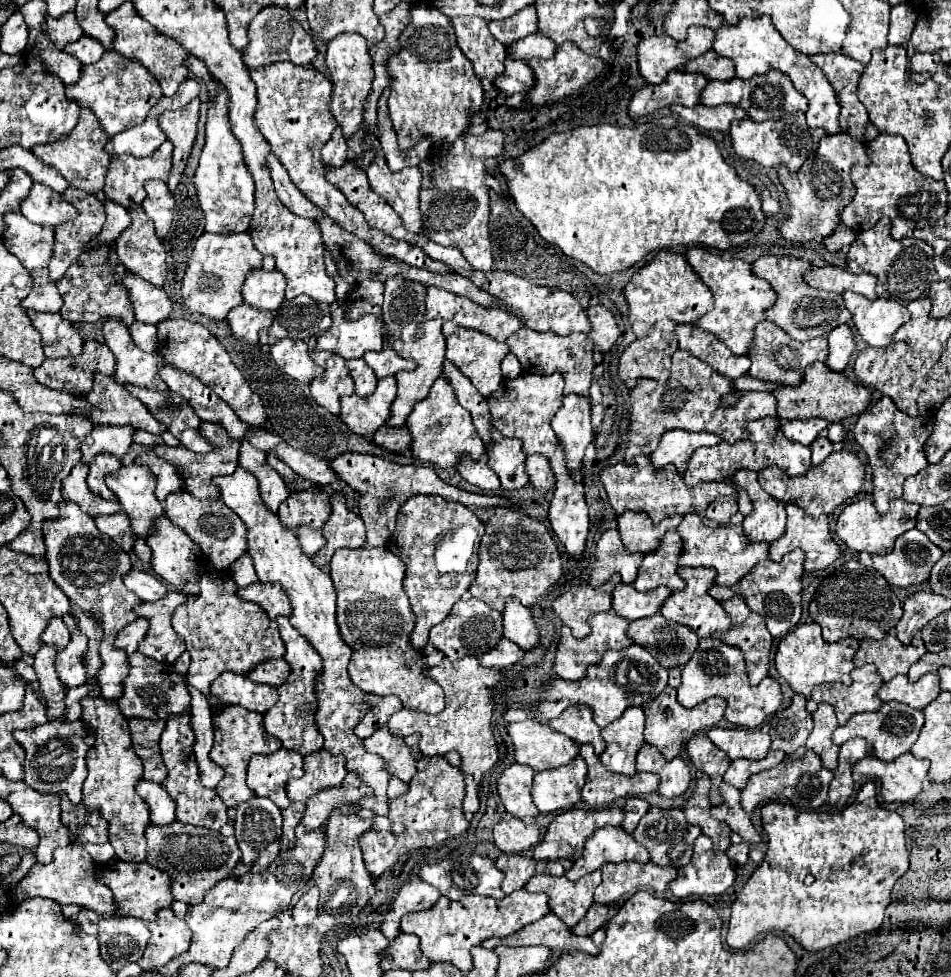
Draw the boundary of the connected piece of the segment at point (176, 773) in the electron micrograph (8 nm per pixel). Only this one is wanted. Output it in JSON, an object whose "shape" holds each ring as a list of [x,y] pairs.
{"shape":[[[190,714],[172,716],[168,720],[168,726],[166,726],[162,738],[160,738],[160,748],[162,748],[164,764],[168,768],[166,790],[168,790],[168,794],[178,804],[178,808],[176,808],[176,820],[192,824],[192,826],[220,830],[228,822],[228,816],[226,816],[228,808],[224,806],[222,798],[216,794],[216,790],[210,790],[210,788],[202,786],[192,744],[194,744],[194,734],[192,734],[192,728],[190,728]]]}

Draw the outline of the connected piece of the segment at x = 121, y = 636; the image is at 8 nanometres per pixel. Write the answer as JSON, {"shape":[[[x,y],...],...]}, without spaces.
{"shape":[[[138,618],[136,622],[128,624],[124,630],[118,632],[116,636],[116,648],[126,650],[128,654],[138,650],[138,644],[144,640],[144,634],[148,632],[148,620],[146,618]]]}

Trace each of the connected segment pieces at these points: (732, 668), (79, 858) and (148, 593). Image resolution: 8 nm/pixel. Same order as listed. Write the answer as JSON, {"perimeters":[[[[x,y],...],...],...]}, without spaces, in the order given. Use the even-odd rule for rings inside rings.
{"perimeters":[[[[716,638],[700,640],[696,654],[682,668],[682,684],[678,686],[678,702],[684,708],[694,708],[710,696],[720,696],[728,702],[726,720],[738,728],[758,728],[766,716],[774,714],[782,706],[782,690],[774,678],[764,678],[758,686],[752,686],[746,674],[744,658],[736,646],[728,646]]],[[[70,844],[66,848],[58,848],[54,850],[54,860],[50,864],[40,864],[36,862],[32,866],[32,870],[24,876],[24,880],[18,882],[16,886],[16,904],[28,900],[28,898],[34,898],[34,896],[40,896],[40,898],[48,898],[48,900],[54,900],[54,902],[60,902],[60,904],[78,904],[82,908],[88,908],[88,910],[94,910],[96,914],[108,914],[108,916],[114,916],[116,914],[116,900],[114,900],[114,894],[110,888],[102,886],[98,880],[96,880],[96,874],[100,870],[104,870],[106,866],[102,864],[96,864],[92,860],[92,856],[82,848],[82,846],[76,846],[76,844]]],[[[130,570],[130,574],[124,576],[124,584],[144,602],[154,602],[168,594],[168,588],[154,574],[142,570]]]]}

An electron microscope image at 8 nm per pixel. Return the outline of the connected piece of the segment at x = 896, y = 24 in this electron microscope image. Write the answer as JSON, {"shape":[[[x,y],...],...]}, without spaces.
{"shape":[[[900,4],[900,6],[892,8],[892,22],[890,22],[890,36],[888,36],[890,42],[888,44],[906,46],[912,30],[914,30],[914,24],[916,24],[916,12],[910,4]]]}

